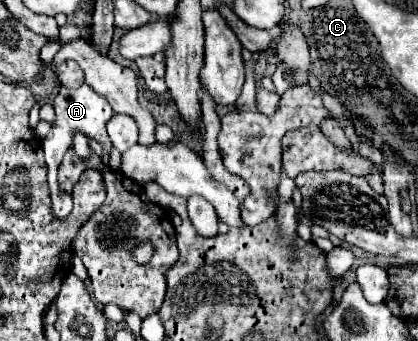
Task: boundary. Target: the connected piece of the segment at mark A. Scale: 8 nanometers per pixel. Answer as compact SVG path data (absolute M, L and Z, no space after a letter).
M82 84L78 90L70 90L70 88L60 86L58 94L52 98L52 106L54 106L54 112L56 112L56 119L52 122L52 130L42 140L42 146L44 146L44 154L46 154L46 166L48 166L48 184L50 184L50 190L52 190L52 210L54 210L56 217L62 219L67 217L70 210L73 209L73 199L71 192L62 191L59 186L58 166L62 164L64 154L74 146L72 138L78 132L82 132L90 140L96 140L104 148L106 156L110 156L110 150L112 150L110 144L112 142L106 134L106 123L112 117L113 110L103 96L92 90L92 86L86 86L86 84Z

